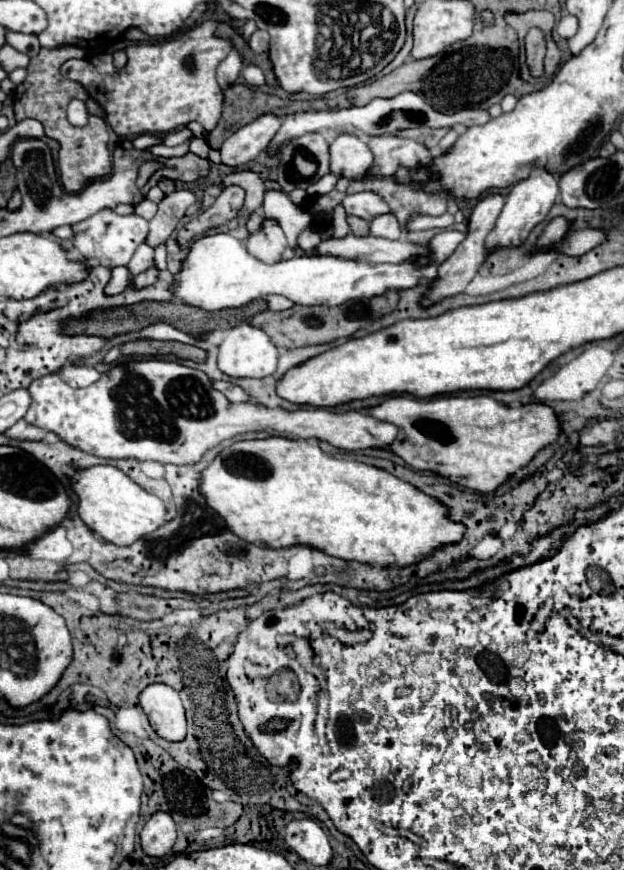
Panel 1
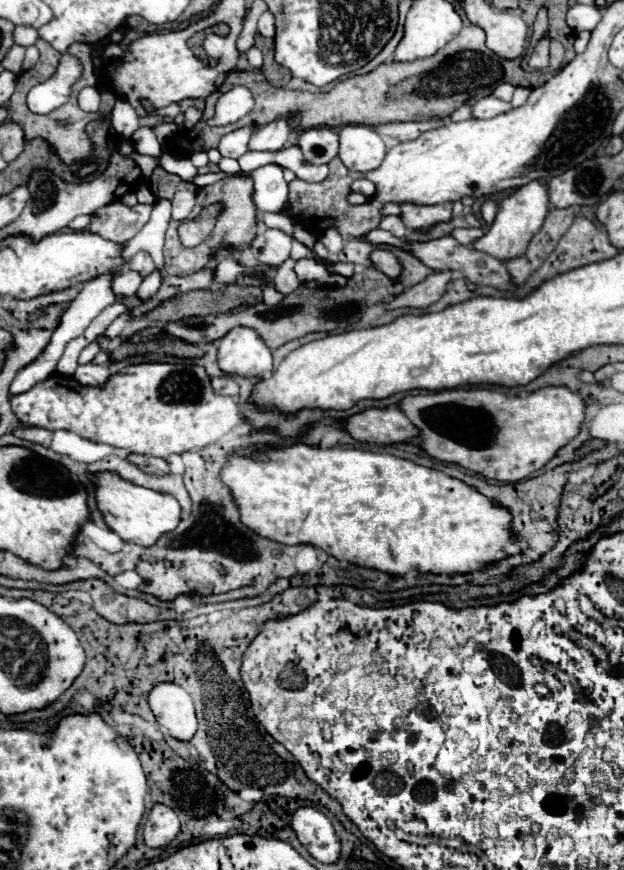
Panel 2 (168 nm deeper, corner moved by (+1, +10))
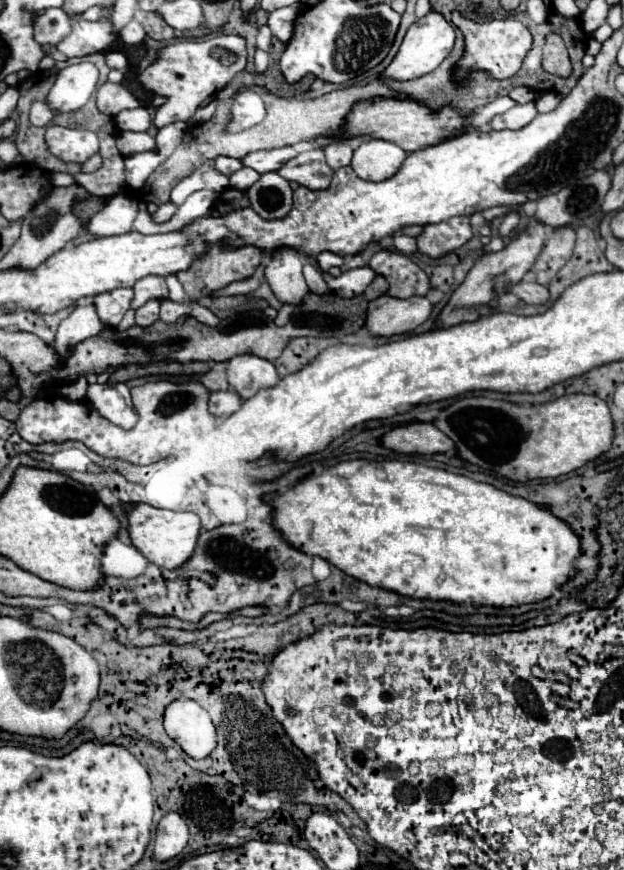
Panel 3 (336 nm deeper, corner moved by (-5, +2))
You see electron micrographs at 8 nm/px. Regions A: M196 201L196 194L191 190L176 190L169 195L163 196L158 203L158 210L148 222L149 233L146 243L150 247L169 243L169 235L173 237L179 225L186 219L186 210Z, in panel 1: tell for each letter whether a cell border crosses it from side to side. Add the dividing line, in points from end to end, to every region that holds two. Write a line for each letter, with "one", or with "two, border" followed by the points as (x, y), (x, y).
A: one

